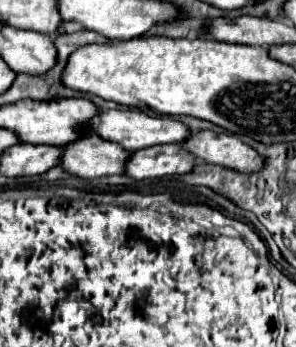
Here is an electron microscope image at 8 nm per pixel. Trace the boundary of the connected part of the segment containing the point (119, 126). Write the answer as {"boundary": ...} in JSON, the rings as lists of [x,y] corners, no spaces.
{"boundary":[[[108,109],[108,111],[100,111],[98,117],[92,119],[90,123],[90,131],[98,133],[102,139],[106,141],[114,141],[120,143],[122,147],[126,147],[126,151],[140,151],[146,147],[154,147],[154,145],[166,145],[166,143],[184,143],[192,131],[170,117],[152,117],[146,115],[142,111],[130,111],[130,109]]]}

